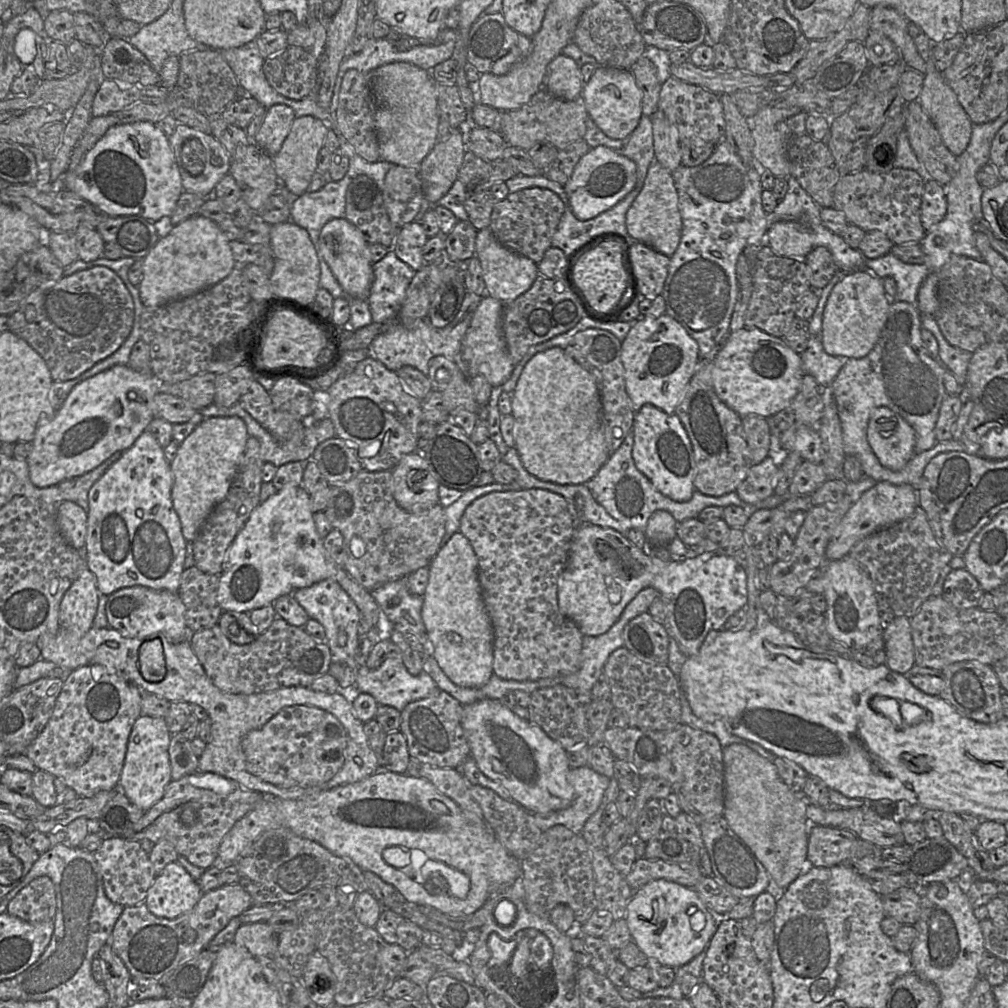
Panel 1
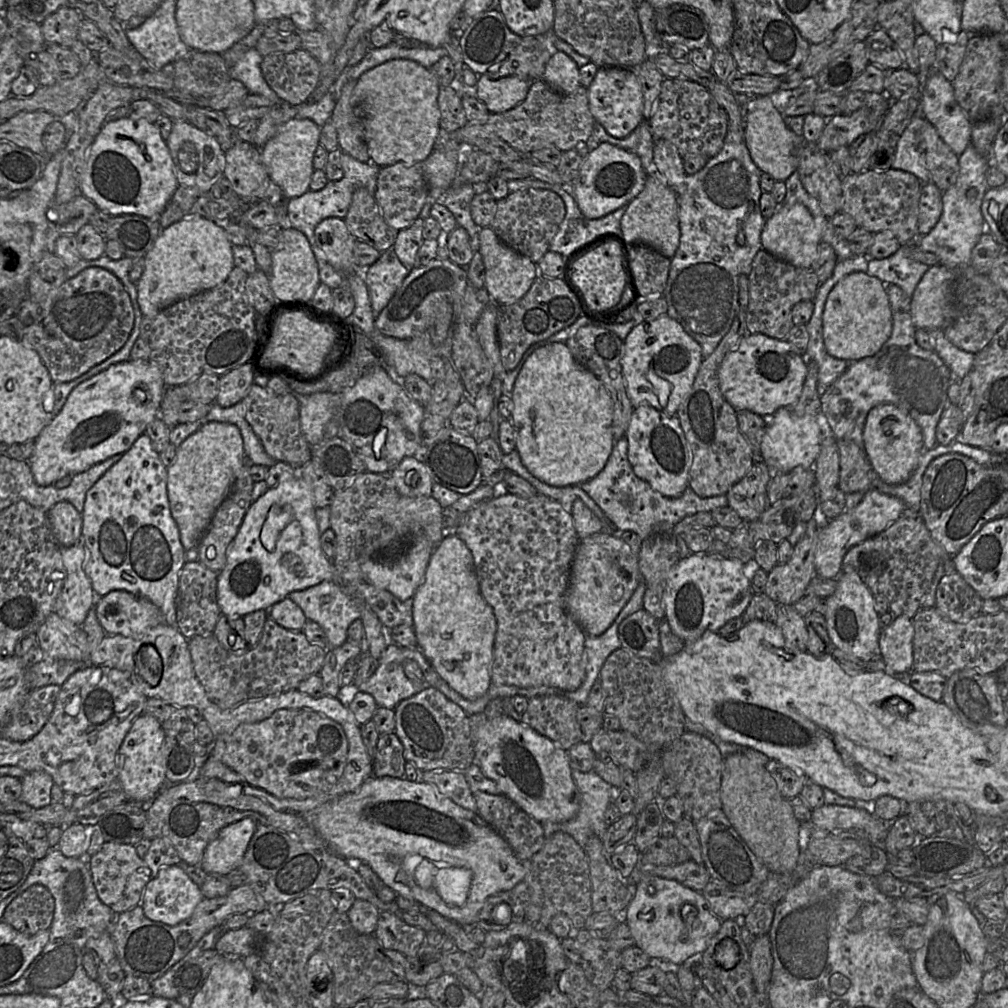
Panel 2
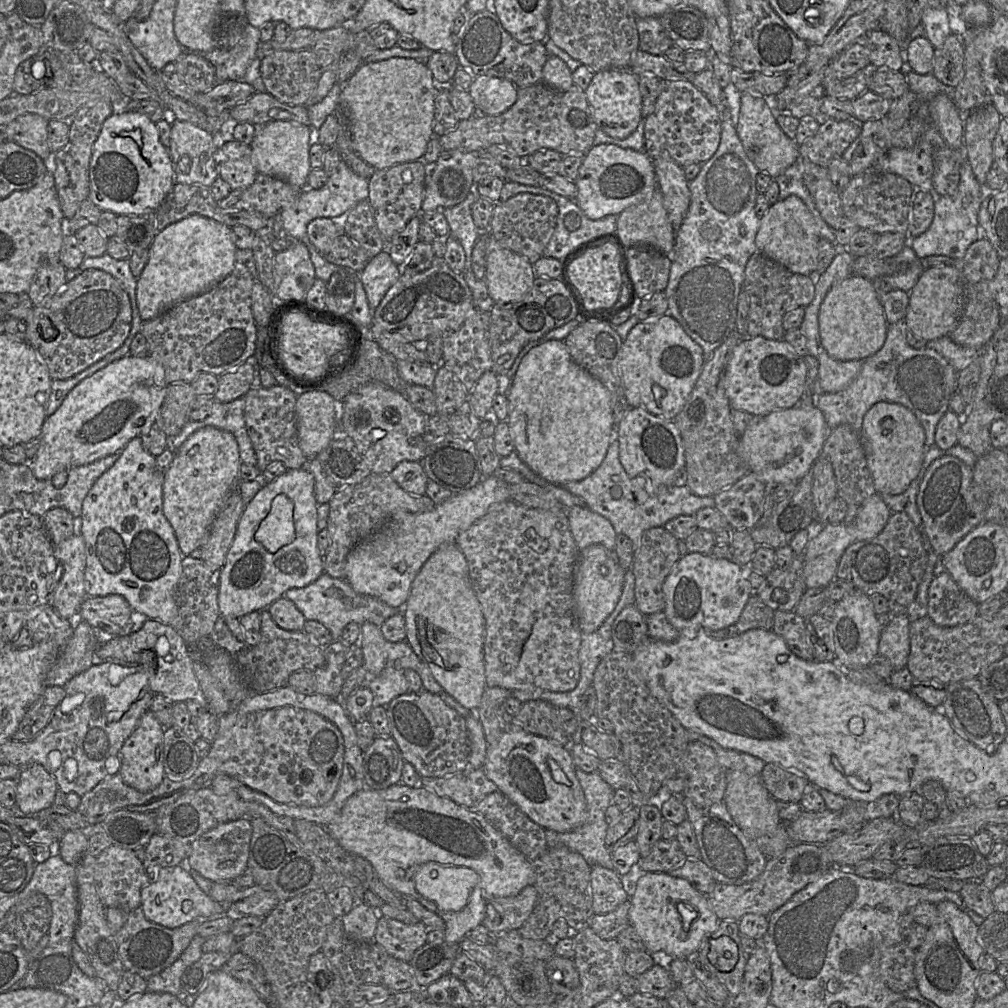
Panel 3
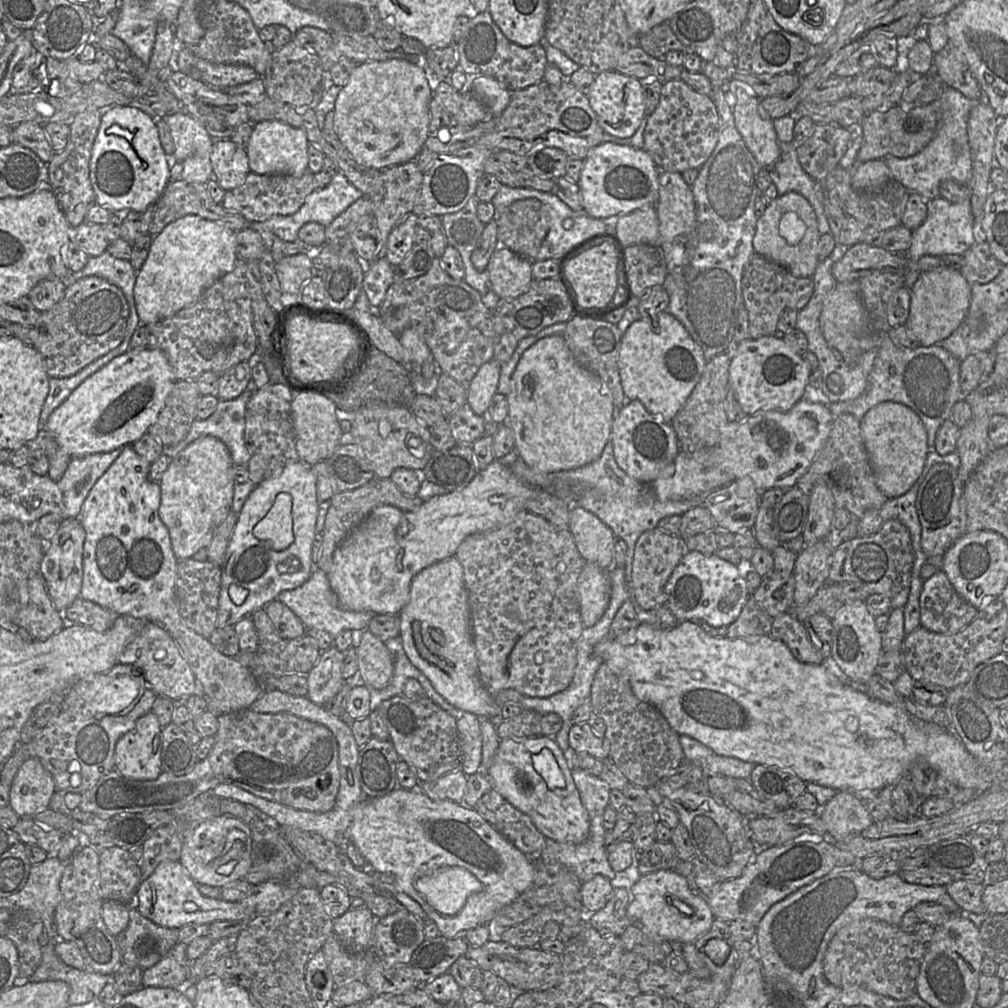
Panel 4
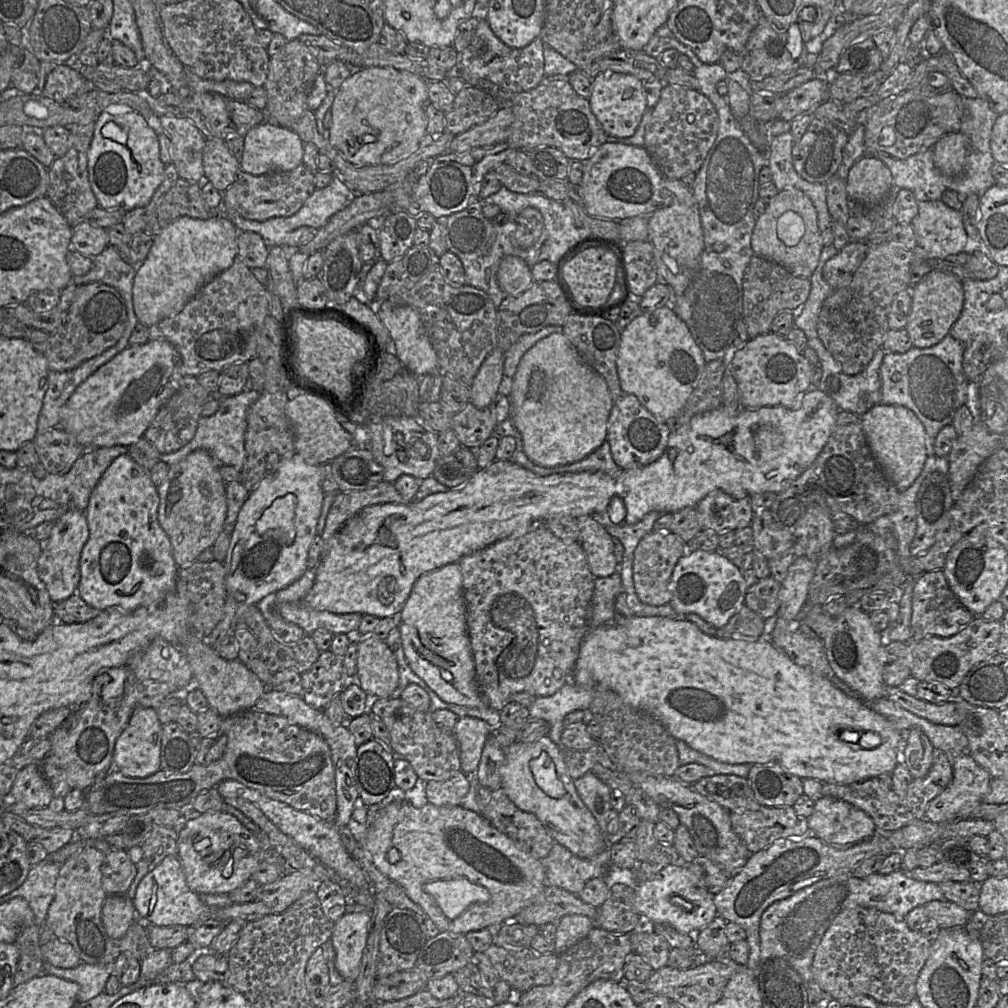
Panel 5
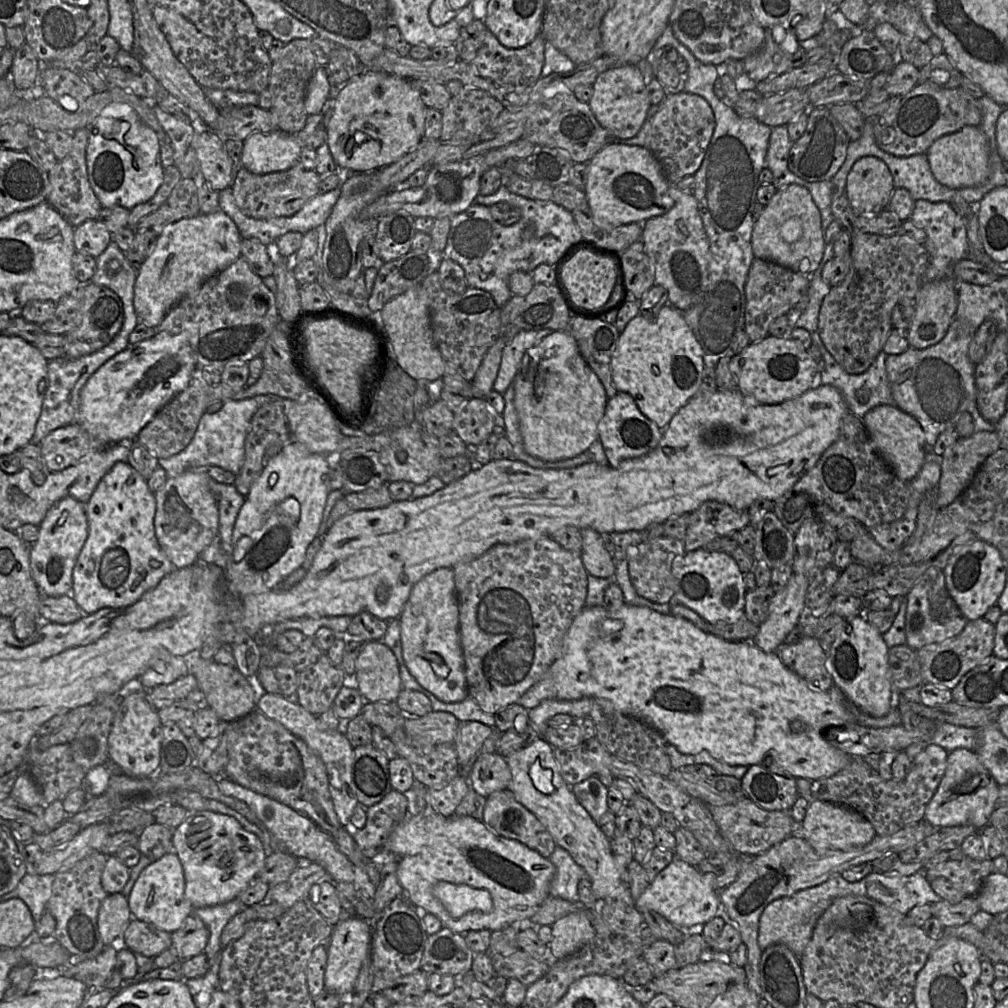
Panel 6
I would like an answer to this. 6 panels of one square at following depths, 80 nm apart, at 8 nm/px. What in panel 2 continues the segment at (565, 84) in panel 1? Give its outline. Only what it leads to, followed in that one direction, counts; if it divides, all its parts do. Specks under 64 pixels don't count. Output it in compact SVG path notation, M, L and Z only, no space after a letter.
M559 51L549 58L542 80L565 95L574 93L581 85L579 67L568 55Z

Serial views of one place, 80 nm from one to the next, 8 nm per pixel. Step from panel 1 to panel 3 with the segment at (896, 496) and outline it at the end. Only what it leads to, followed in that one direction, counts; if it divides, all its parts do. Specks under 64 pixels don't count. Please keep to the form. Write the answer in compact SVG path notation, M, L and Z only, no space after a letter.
M876 493L868 497L858 509L855 519L850 523L826 523L818 535L811 538L803 552L803 576L807 588L826 587L834 578L839 559L846 548L858 541L873 538L886 526L892 512Z

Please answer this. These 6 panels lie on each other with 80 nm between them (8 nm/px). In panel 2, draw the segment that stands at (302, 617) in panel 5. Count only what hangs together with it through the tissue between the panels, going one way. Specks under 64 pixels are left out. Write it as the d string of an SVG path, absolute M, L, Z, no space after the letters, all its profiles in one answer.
M322 581L304 590L289 593L304 612L307 620L317 622L327 637L327 649L341 646L347 641L348 627L361 619L351 601L341 592L346 587L332 581Z

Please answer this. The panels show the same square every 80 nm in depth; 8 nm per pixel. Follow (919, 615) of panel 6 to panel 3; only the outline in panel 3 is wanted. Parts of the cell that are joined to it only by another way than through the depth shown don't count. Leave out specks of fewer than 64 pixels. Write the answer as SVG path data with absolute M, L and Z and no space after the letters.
M946 571L929 586L927 615L938 626L963 625L978 615L978 606Z

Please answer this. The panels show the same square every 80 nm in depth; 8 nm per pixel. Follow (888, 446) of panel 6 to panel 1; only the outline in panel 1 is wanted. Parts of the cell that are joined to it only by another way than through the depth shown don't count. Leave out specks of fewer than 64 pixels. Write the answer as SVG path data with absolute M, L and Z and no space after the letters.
M888 407L872 410L867 426L867 441L881 465L892 471L903 469L915 454L914 429Z

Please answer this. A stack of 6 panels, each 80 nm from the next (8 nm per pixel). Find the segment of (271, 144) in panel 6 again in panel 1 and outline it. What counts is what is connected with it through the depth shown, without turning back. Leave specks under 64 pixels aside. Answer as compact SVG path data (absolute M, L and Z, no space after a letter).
M313 116L296 117L280 151L272 157L275 172L285 190L294 197L304 194L317 171L317 157L329 125Z

